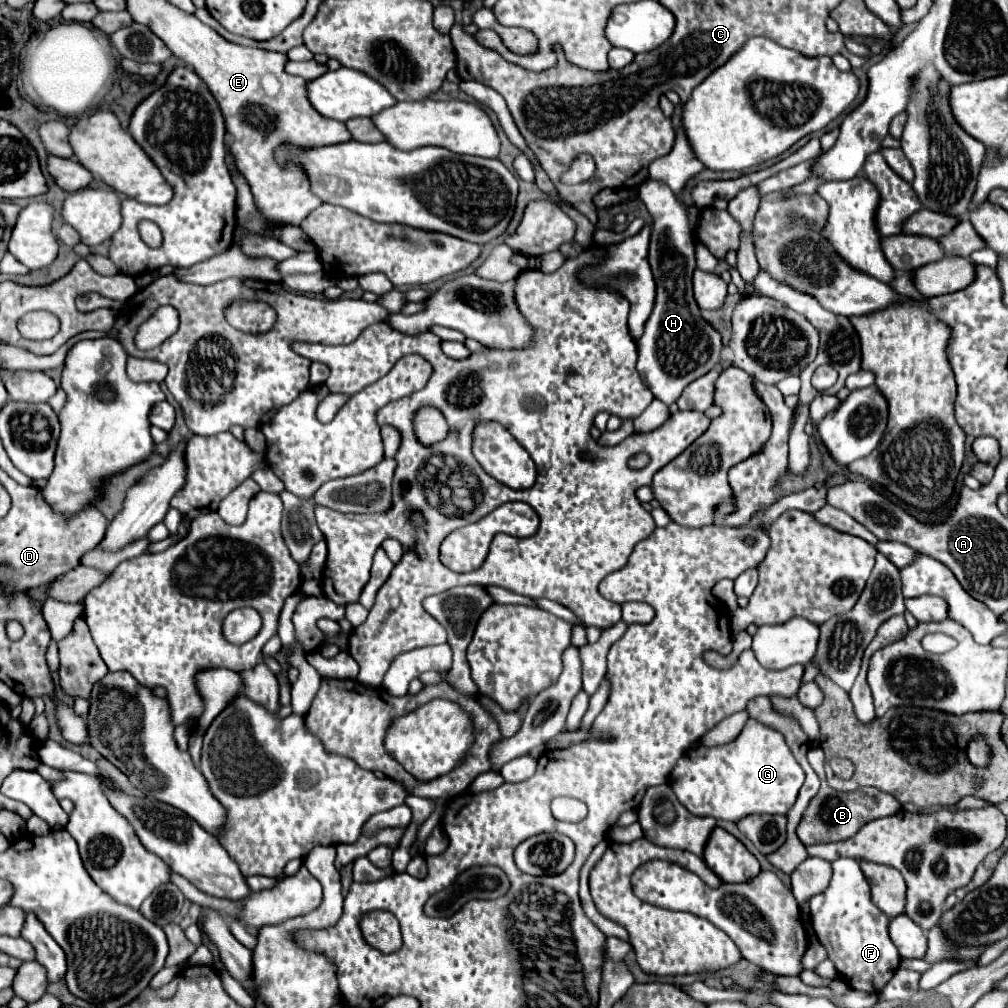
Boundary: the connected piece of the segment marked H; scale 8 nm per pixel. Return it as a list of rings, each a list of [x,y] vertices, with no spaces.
[[[648,180],[640,186],[640,200],[652,216],[648,260],[656,280],[656,306],[644,326],[644,334],[636,342],[636,369],[652,394],[670,406],[680,398],[690,382],[718,366],[722,338],[702,318],[692,294],[692,272],[696,268],[694,234],[690,234],[686,224],[684,206],[674,198],[666,184],[656,180]]]

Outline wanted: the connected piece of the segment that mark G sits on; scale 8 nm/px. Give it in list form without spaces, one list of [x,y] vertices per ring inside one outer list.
[[[748,718],[742,732],[728,744],[688,750],[670,774],[678,800],[696,816],[738,822],[748,814],[786,814],[804,784],[804,770],[794,760],[784,736]]]

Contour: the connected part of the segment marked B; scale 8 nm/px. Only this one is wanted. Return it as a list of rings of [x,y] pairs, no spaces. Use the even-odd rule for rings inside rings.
[[[812,746],[808,752],[808,762],[814,768],[814,772],[818,774],[822,786],[820,792],[810,800],[800,824],[798,824],[798,838],[802,840],[804,846],[810,844],[824,844],[824,842],[838,842],[838,840],[846,840],[850,836],[854,836],[866,822],[874,820],[874,818],[882,818],[882,816],[890,816],[894,812],[898,812],[902,806],[898,804],[898,800],[894,796],[890,796],[888,792],[882,792],[878,788],[858,788],[854,792],[838,792],[832,790],[826,784],[826,774],[824,774],[824,752],[820,746]]]

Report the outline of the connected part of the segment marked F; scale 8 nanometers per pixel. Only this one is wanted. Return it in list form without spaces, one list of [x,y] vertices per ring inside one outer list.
[[[838,858],[832,862],[832,880],[830,880],[828,888],[810,900],[810,920],[812,920],[812,928],[818,936],[818,940],[822,942],[822,946],[828,952],[828,958],[834,962],[836,970],[848,982],[850,988],[878,994],[880,988],[886,986],[886,982],[890,980],[894,970],[900,966],[900,954],[888,936],[890,918],[872,904],[870,886],[866,884],[866,878],[862,876],[858,860]]]

